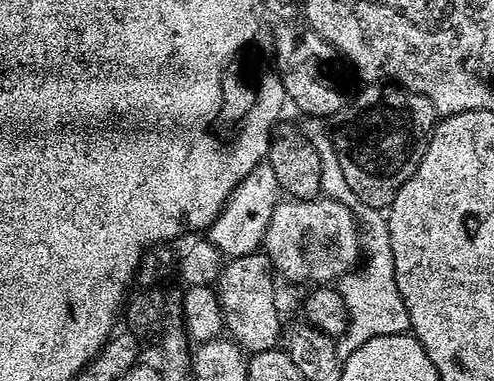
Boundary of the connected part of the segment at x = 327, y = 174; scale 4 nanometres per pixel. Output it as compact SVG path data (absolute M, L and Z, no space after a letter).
M313 132L311 134L316 151L320 155L321 189L320 193L328 199L340 201L353 212L360 226L364 258L361 265L343 275L337 280L336 286L344 303L348 305L349 327L345 334L336 341L337 355L345 361L365 342L373 337L401 335L410 328L407 306L400 297L399 287L396 285L395 257L392 253L391 235L388 229L388 217L379 208L364 205L356 193L348 186L344 173L341 172L340 161L337 160L334 140L329 132Z

